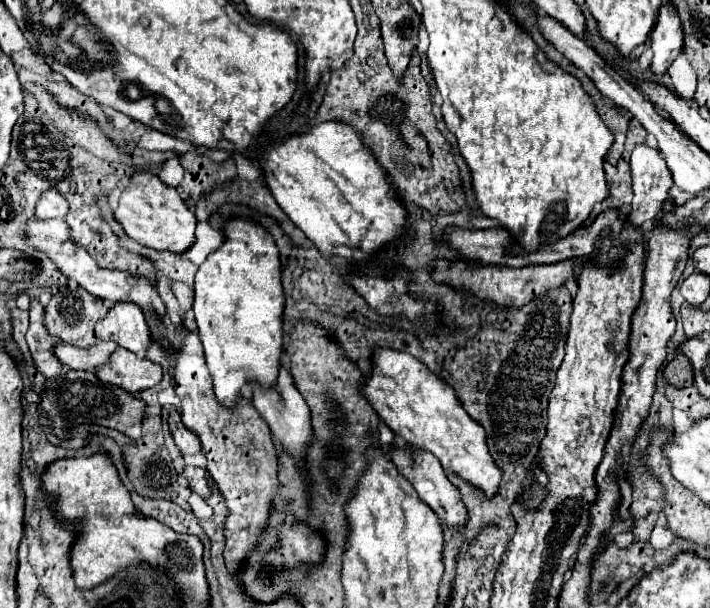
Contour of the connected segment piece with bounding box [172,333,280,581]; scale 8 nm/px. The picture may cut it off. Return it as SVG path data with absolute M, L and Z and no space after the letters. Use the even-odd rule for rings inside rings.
M182 333L180 339L182 339L182 347L178 349L180 355L176 361L172 361L172 365L174 365L174 389L176 395L180 397L182 423L198 435L202 453L208 459L206 469L226 499L228 517L224 525L224 535L226 535L224 563L228 567L230 577L238 581L240 575L244 573L246 557L252 551L256 551L258 541L262 539L274 509L272 499L280 489L278 453L270 429L248 401L242 403L242 407L238 407L238 415L230 415L230 411L222 411L222 407L218 407L218 401L214 399L212 379L204 361L202 343L198 343L198 337L190 333Z

